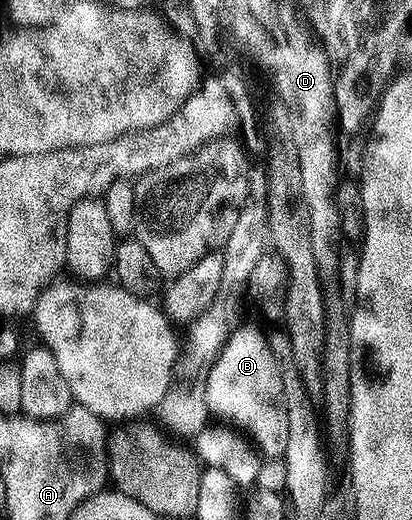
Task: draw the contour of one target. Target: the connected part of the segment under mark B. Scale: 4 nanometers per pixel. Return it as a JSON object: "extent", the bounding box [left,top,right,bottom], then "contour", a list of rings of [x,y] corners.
{"extent":[205,323,287,460],"contour":[[[247,323],[240,324],[234,329],[207,377],[205,396],[210,416],[248,436],[253,446],[266,460],[281,459],[284,456],[287,449],[287,413],[283,405],[281,369],[277,358],[271,353],[269,340],[264,330],[261,332],[259,328],[247,325]]]}

